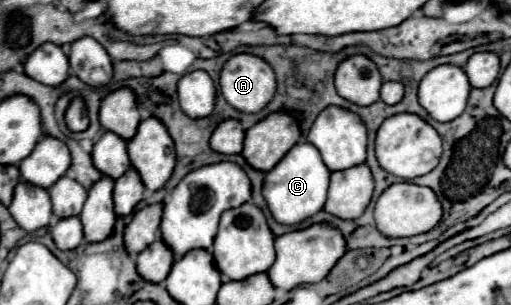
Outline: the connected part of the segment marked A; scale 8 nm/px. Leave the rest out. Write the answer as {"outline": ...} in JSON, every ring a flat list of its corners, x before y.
{"outline":[[237,53,223,65,219,87,231,107,245,113,257,113,275,93,275,73,261,57]]}

